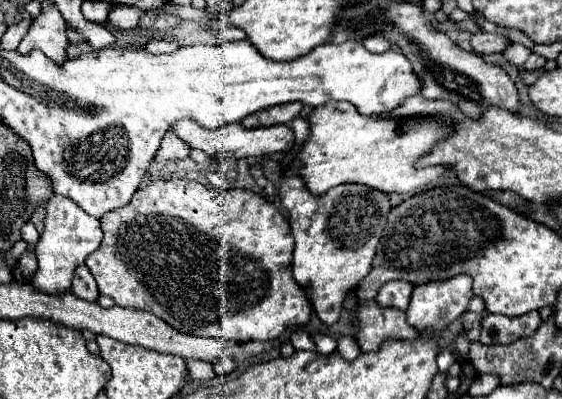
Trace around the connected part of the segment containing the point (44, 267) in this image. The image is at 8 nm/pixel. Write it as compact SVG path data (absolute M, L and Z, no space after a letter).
M54 195L46 205L46 219L44 219L44 233L36 245L36 259L38 259L38 271L30 285L34 285L39 291L54 294L62 293L70 289L74 269L84 265L86 257L98 249L102 243L102 229L100 221L96 217L90 217L86 211L82 211L80 205L74 201Z

